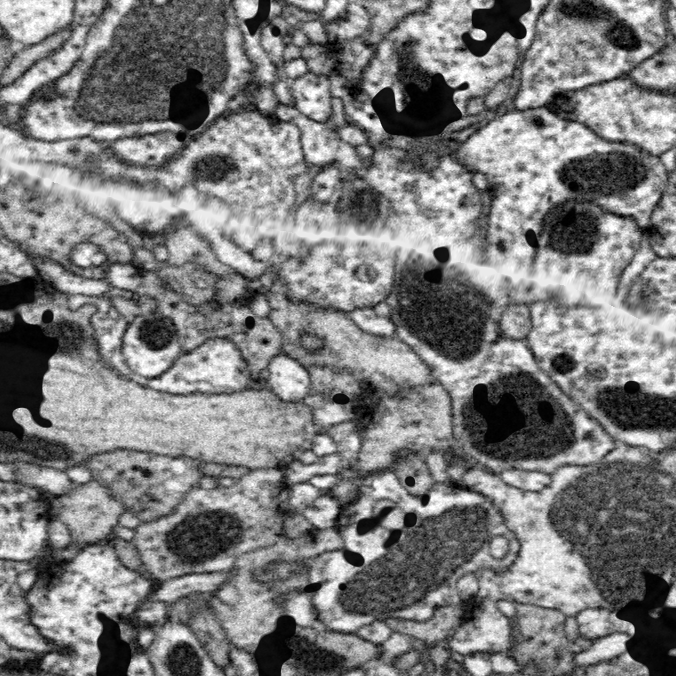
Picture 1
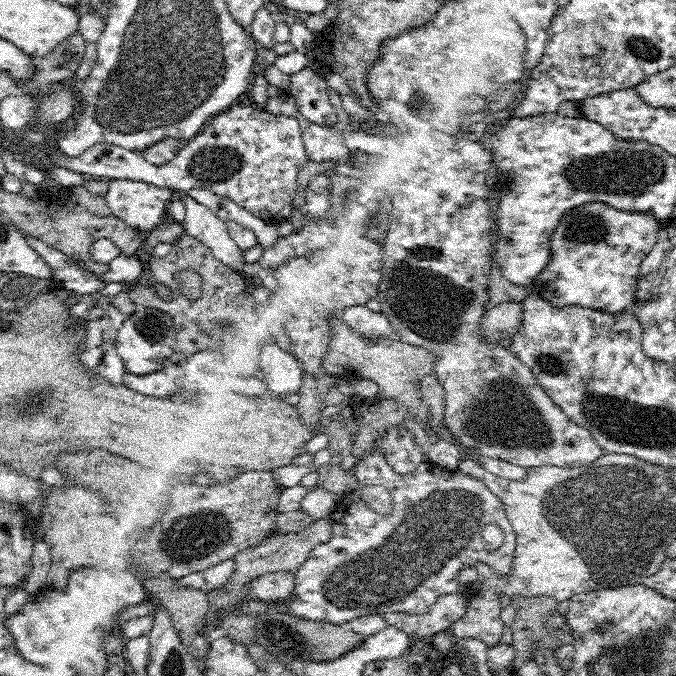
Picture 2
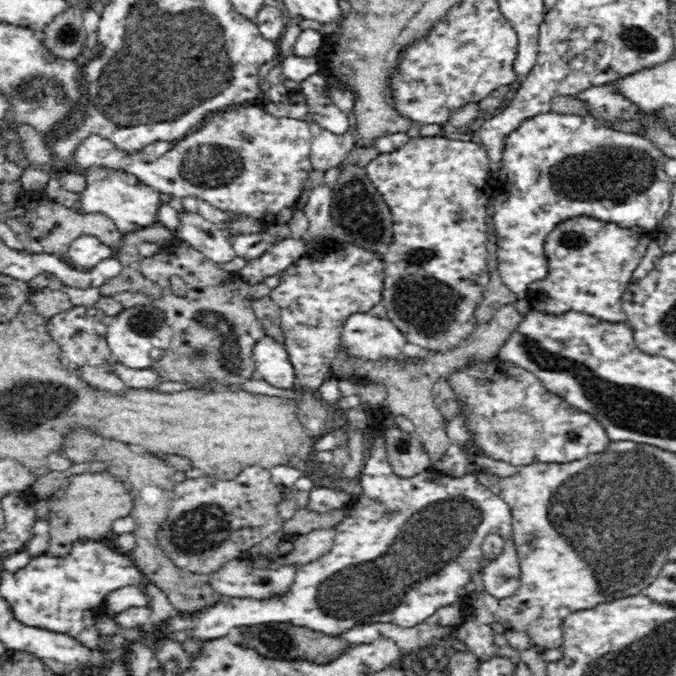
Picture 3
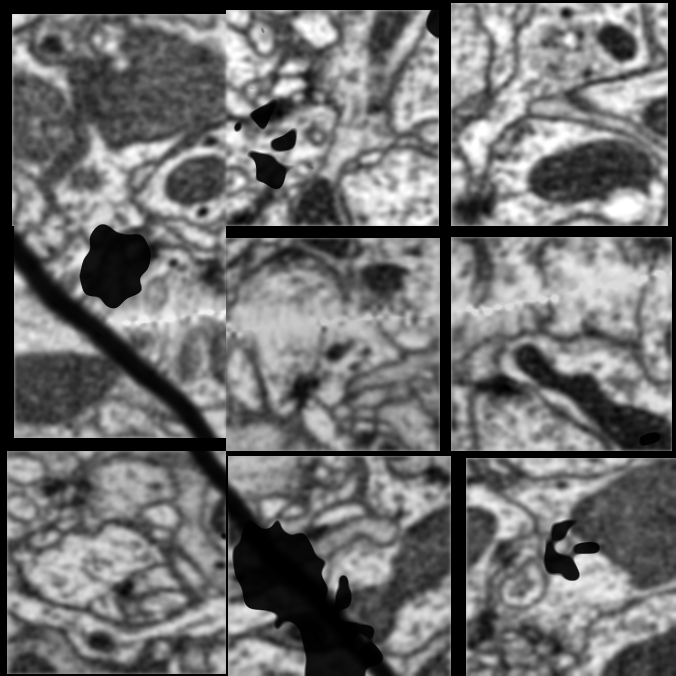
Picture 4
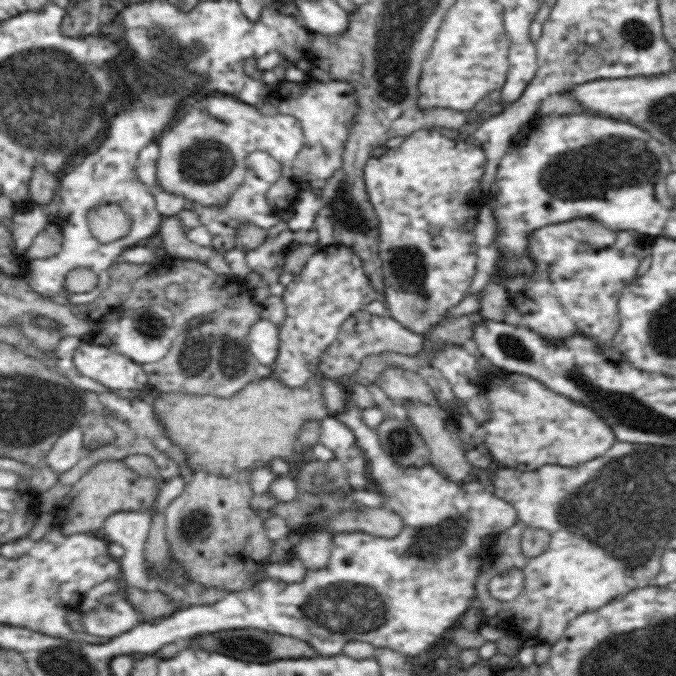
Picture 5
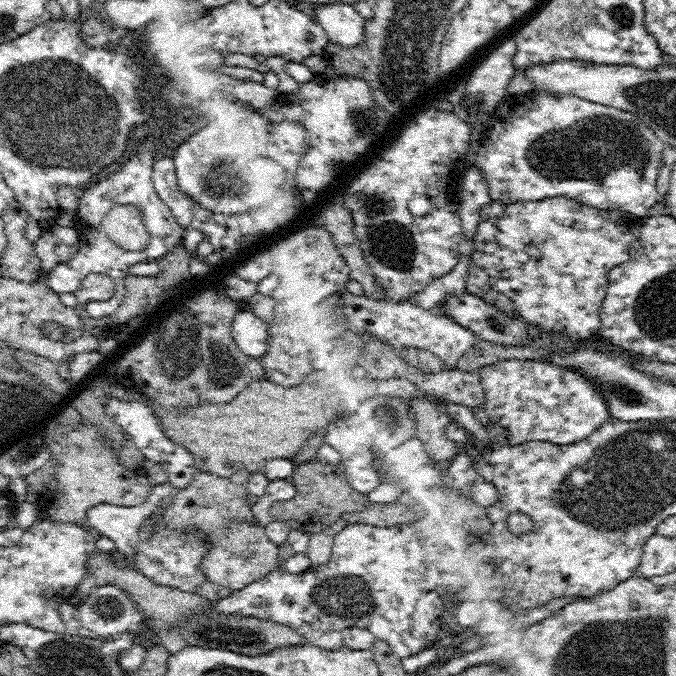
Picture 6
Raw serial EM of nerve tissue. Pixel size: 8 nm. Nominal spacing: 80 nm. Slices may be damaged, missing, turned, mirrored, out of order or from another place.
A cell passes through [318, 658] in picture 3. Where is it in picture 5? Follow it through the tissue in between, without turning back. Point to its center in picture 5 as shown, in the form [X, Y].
[246, 645]

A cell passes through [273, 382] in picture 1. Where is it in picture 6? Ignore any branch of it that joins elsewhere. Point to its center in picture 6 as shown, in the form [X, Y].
[251, 335]

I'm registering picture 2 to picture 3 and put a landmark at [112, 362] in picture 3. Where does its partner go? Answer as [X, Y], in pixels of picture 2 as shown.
[113, 361]

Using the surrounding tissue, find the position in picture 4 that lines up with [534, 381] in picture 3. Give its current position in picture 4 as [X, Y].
[537, 398]

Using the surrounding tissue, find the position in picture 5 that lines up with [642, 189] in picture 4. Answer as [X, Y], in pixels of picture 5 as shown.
[646, 192]

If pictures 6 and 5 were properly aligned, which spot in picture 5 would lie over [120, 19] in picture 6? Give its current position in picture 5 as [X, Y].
[111, 2]

